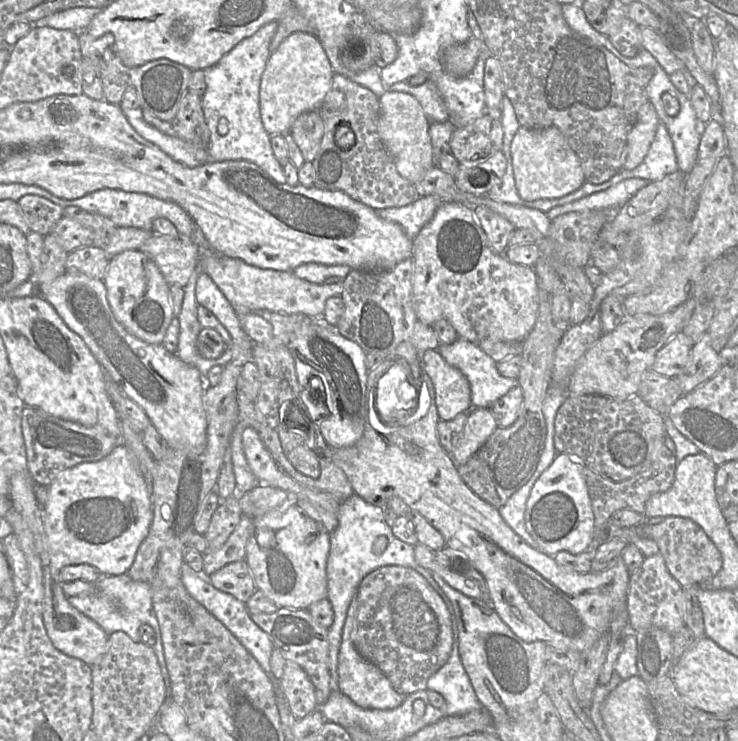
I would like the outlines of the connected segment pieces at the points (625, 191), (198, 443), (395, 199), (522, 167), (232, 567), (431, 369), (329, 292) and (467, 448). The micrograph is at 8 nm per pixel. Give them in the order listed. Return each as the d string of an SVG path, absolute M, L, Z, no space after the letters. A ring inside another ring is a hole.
M629 178L605 190L553 207L546 215L552 220L569 212L618 208L647 183L649 182L643 178Z
M67 270L48 287L38 290L65 324L78 334L106 373L122 392L149 417L152 425L172 447L201 453L207 441L208 421L203 407L206 375L183 362L162 345L146 343L130 334L114 317L102 280Z
M335 73L329 91L325 95L318 113L323 122L323 136L319 151L311 162L315 169L314 185L331 191L341 191L367 206L379 210L382 208L402 207L419 198L415 183L400 175L395 161L378 133L379 98L368 88L362 87L344 75ZM341 124L347 124L355 133L356 142L347 150L341 149L335 142L335 131Z
M520 127L511 142L510 151L516 187L524 200L559 198L572 193L586 182L577 155L556 128Z
M235 561L225 565L208 575L208 582L216 589L231 594L244 603L257 591L256 584L245 561Z
M437 350L420 353L423 373L432 384L433 401L440 420L450 420L464 413L472 406L467 378L448 364Z
M204 251L200 256L199 266L219 287L236 313L268 310L306 317L322 317L327 300L340 296L343 291L342 283L312 283L298 278L292 271L260 268L215 251Z
M476 407L449 452L456 465L464 464L498 428L489 408Z

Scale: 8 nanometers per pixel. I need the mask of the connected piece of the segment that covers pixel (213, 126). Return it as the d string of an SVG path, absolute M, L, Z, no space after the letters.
M276 21L267 23L239 42L217 63L203 70L206 90L201 97L201 105L210 130L207 150L198 149L187 141L160 132L141 116L126 115L129 123L141 137L187 167L196 167L207 162L245 160L259 166L278 183L287 183L283 167L273 153L271 135L263 126L259 105L261 77L270 55L269 45L277 27Z

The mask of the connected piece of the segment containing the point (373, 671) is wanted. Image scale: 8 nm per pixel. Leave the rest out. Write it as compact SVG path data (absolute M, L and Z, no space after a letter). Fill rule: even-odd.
M344 639L340 645L336 670L336 689L363 709L390 710L400 706L405 696L398 693L384 673L362 656L352 641Z

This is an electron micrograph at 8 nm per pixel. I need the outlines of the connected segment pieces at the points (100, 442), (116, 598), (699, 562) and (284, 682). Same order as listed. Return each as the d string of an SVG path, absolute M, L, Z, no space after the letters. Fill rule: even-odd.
M27 406L22 413L22 433L27 455L27 473L35 484L45 487L68 468L105 458L119 443L119 439L103 428L85 426Z
M127 573L120 575L100 575L94 583L94 594L66 596L67 601L85 616L96 622L107 635L121 631L133 641L139 642L139 627L148 624L154 629L155 637L160 637L160 627L153 612L151 585L133 580Z
M666 517L653 518L648 523L643 525L646 528L646 536L657 544L667 570L683 588L702 584L720 571L722 557L719 550L693 521L682 517Z
M287 662L278 688L286 700L293 721L305 717L319 706L313 683L295 663Z

